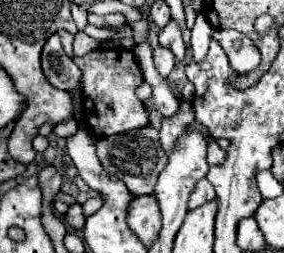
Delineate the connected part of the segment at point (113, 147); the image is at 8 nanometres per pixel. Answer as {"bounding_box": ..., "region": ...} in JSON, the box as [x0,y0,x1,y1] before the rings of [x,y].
{"bounding_box":[96,128,168,196],"region":[[[140,128],[126,134],[116,134],[110,138],[98,138],[96,140],[96,154],[102,162],[102,166],[110,172],[122,178],[122,182],[128,186],[128,190],[136,196],[154,194],[154,186],[158,180],[158,174],[164,170],[168,156],[158,144],[158,132],[154,128]]]}

